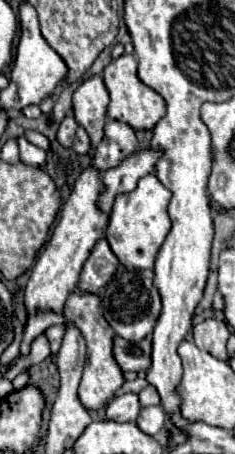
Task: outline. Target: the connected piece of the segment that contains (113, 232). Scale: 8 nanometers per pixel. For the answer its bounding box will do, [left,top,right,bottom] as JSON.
[105,174,171,270]

